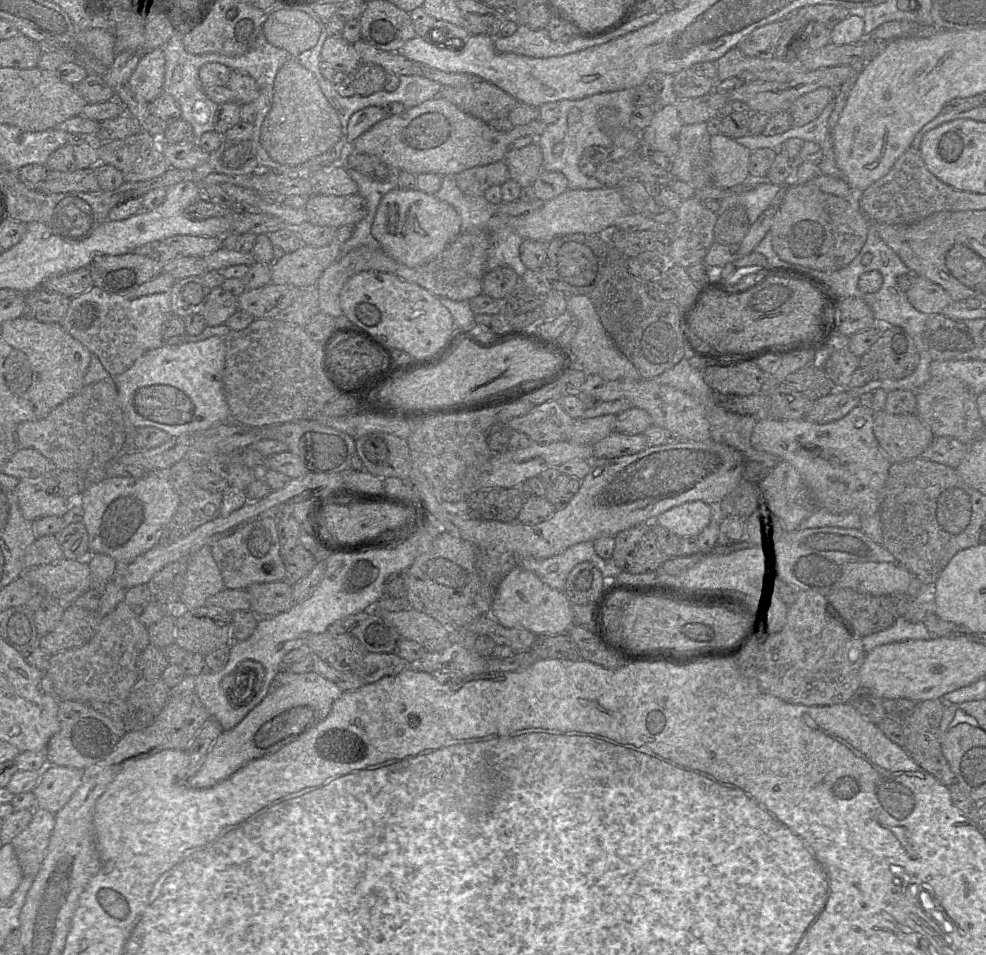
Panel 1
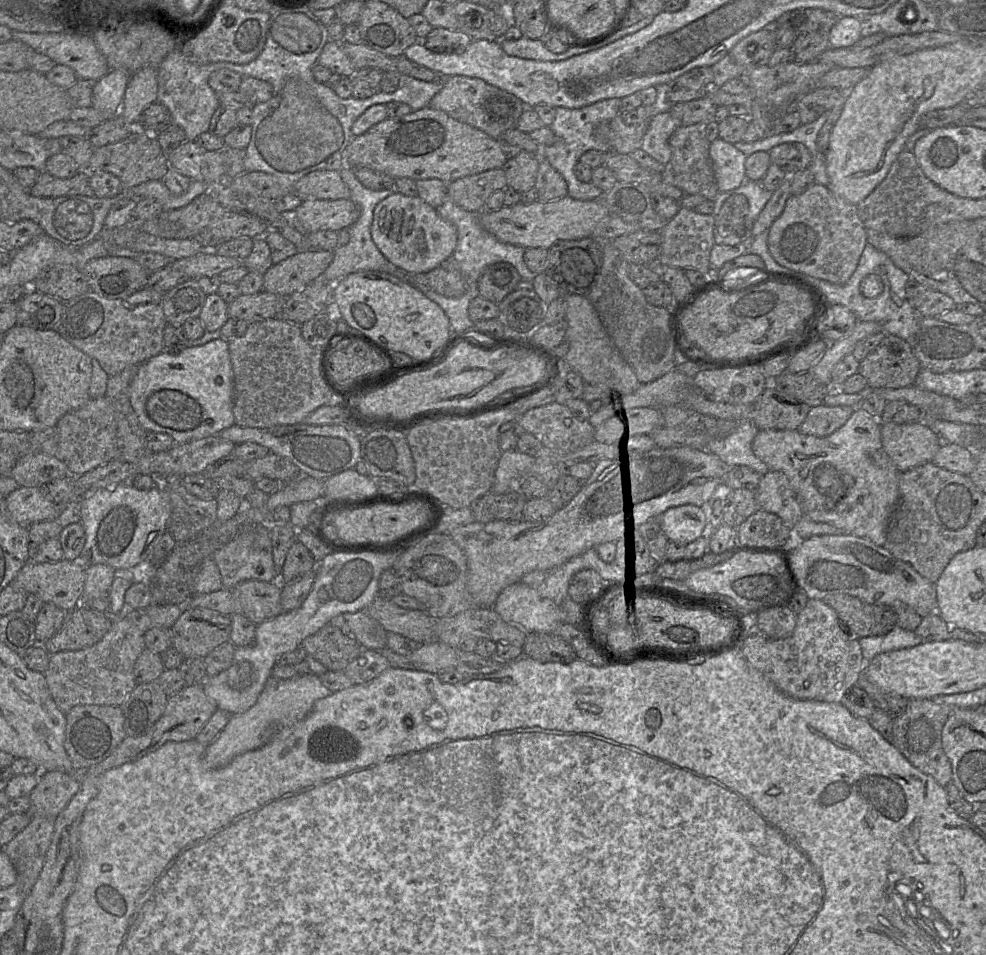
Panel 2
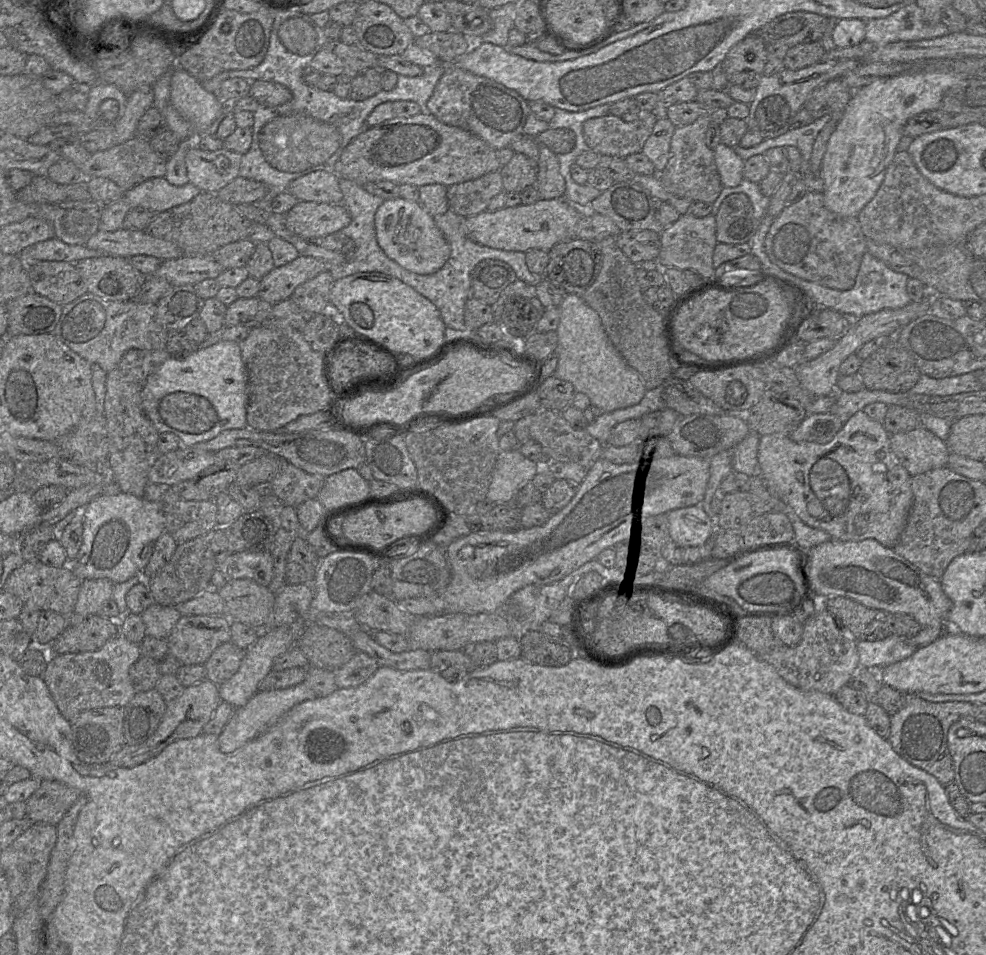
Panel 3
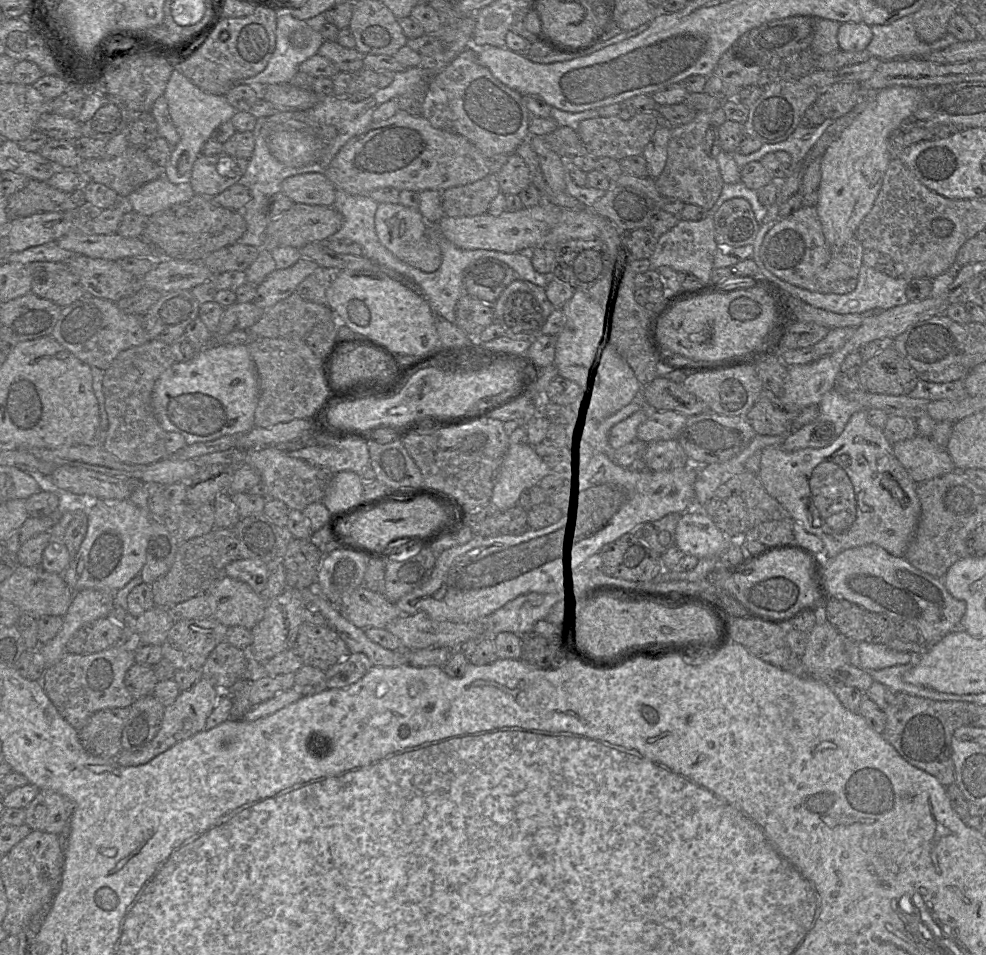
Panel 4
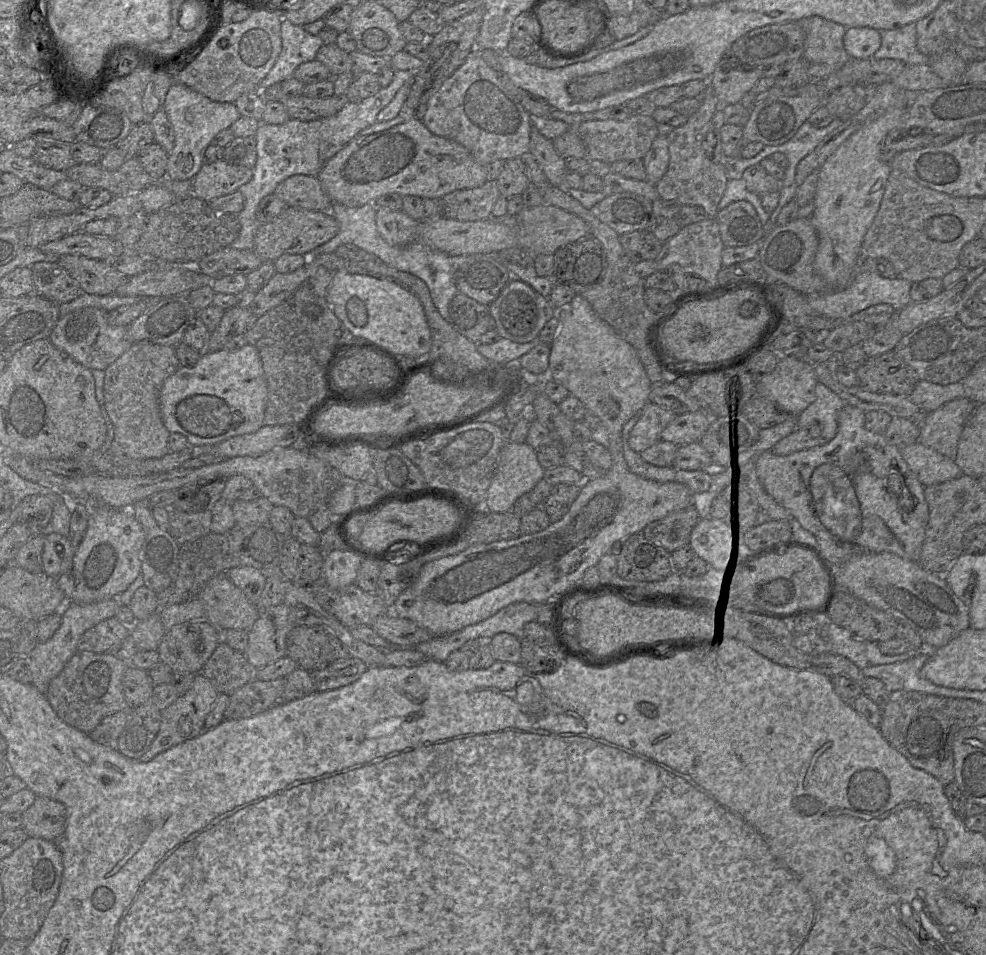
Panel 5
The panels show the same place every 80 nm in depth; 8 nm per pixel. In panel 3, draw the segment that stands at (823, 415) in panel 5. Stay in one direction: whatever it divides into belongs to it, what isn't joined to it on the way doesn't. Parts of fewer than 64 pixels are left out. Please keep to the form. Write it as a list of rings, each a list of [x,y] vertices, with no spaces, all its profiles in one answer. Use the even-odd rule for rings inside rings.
[[[862,389],[859,392],[849,393],[838,391],[835,395],[835,404],[829,411],[838,416],[845,424],[856,412],[874,402],[883,402],[886,405],[908,405],[908,393],[892,393],[880,390]]]

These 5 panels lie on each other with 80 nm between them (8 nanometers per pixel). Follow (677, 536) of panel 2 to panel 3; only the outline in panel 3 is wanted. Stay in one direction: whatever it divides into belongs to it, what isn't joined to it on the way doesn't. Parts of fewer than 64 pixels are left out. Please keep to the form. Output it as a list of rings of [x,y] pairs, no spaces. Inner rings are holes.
[[[700,505],[675,509],[666,515],[672,541],[683,547],[701,546],[716,531],[714,521]]]

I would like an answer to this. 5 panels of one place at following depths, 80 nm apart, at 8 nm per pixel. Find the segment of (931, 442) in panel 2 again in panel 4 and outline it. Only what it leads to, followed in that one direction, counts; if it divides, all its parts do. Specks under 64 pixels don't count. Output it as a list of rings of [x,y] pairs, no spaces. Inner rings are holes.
[[[916,437],[893,444],[894,454],[911,478],[920,483],[944,474],[958,471],[947,449],[938,446],[930,437]]]

